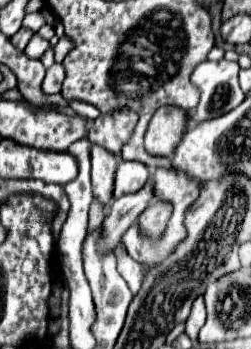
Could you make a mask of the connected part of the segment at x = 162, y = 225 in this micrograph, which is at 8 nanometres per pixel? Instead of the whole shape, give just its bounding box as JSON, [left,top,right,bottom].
[136,199,170,239]

